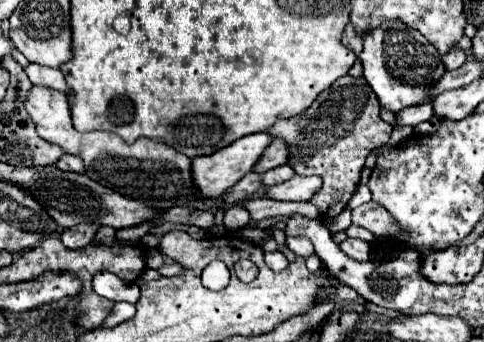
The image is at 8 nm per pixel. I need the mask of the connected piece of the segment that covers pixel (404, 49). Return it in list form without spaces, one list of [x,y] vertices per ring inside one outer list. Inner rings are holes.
[[[396,19],[384,21],[376,29],[362,35],[356,33],[352,23],[348,23],[342,35],[342,43],[362,59],[368,85],[376,91],[380,105],[392,113],[398,113],[410,105],[432,101],[428,91],[446,71],[442,65],[442,55],[436,51],[436,47],[416,29],[410,29]]]

